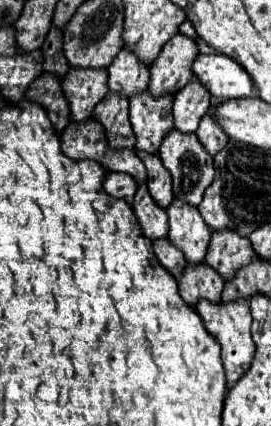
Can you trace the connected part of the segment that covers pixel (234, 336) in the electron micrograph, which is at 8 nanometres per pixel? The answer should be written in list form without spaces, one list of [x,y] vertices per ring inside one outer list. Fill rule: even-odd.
[[[199,301],[197,313],[203,319],[205,329],[217,339],[221,345],[221,361],[225,367],[225,381],[227,387],[233,387],[245,371],[251,367],[251,359],[255,353],[255,345],[251,339],[251,313],[249,313],[249,303],[247,301],[235,301],[235,303],[221,303],[221,305],[211,305],[209,301]]]

